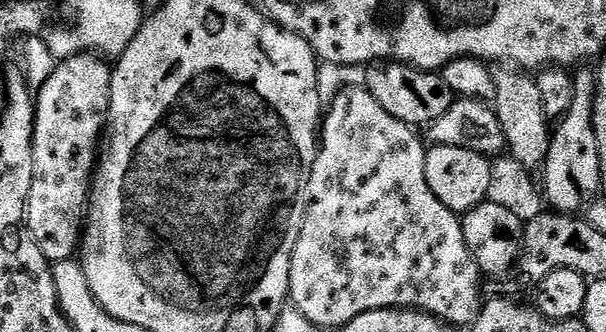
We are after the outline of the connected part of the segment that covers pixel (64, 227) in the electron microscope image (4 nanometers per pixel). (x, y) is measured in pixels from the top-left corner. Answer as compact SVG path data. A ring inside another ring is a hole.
M80 54L58 61L49 80L37 92L33 138L33 186L29 190L27 203L27 228L33 234L37 246L41 246L41 254L45 254L45 258L52 262L70 260L81 248L91 182L97 172L97 153L101 148L99 135L102 132L104 135L111 111L113 68L110 63L102 64L99 60L102 59L95 54Z

